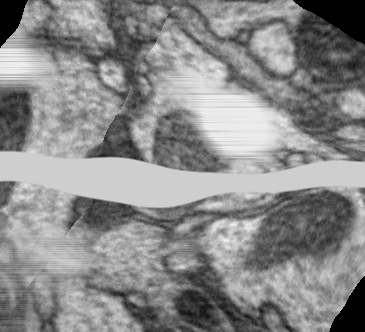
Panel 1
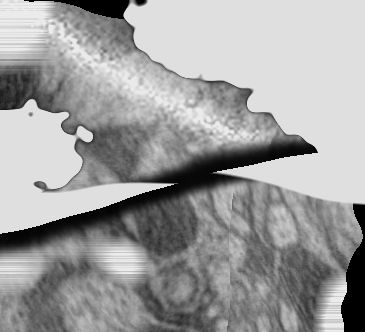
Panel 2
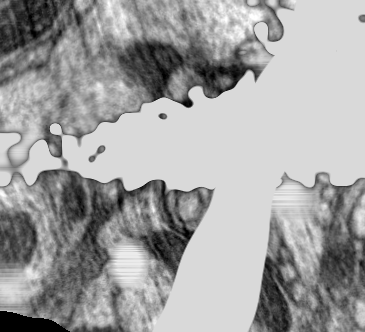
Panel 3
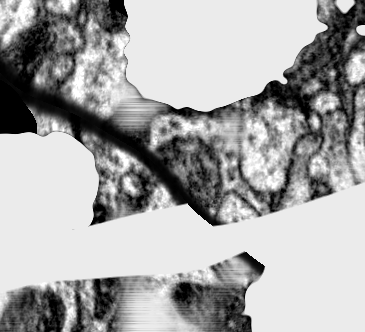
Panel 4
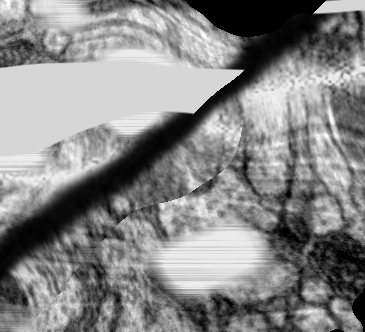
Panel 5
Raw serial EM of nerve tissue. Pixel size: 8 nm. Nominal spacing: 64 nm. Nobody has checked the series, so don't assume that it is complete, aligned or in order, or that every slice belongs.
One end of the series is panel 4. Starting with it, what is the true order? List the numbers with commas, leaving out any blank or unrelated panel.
4, 1, 3, 2, 5

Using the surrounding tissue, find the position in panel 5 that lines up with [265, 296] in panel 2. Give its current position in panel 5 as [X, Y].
[281, 282]

